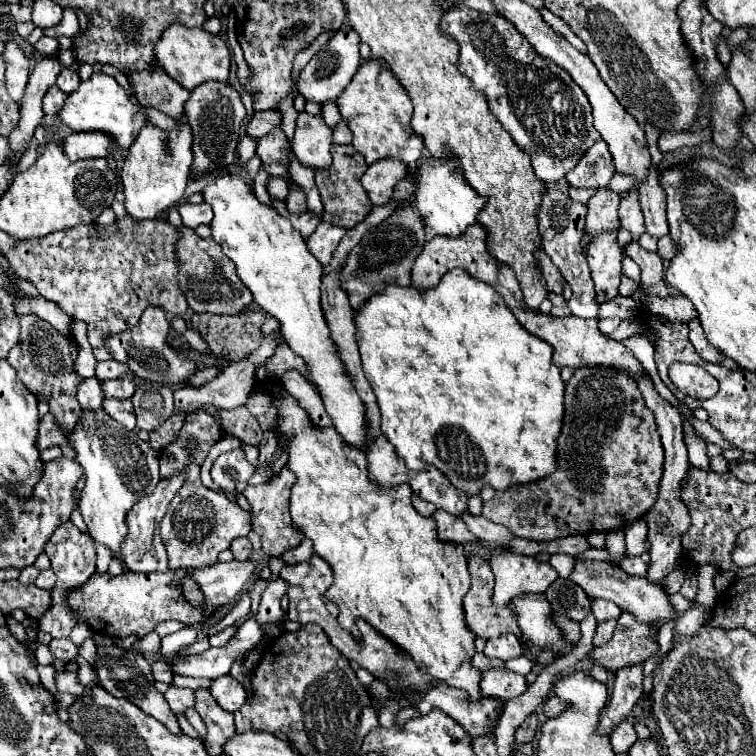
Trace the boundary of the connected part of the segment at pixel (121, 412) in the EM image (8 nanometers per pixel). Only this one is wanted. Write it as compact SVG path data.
M104 398L104 410L118 420L120 424L124 424L128 430L136 428L136 414L132 408L130 400L118 400L118 398Z

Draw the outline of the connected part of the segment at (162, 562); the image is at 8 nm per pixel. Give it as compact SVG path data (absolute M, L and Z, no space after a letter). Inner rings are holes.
M182 474L158 482L158 486L154 488L154 492L152 492L150 496L142 498L138 504L134 504L134 508L128 512L128 516L126 516L128 534L126 534L126 538L122 540L122 544L120 544L122 560L124 560L124 564L126 564L128 570L132 570L132 572L154 572L154 570L166 572L166 570L168 570L168 558L166 558L164 546L160 544L158 526L160 526L160 520L162 520L164 514L166 514L166 508L168 508L170 500L172 500L174 494L180 490L182 482L184 482L184 476L182 476Z

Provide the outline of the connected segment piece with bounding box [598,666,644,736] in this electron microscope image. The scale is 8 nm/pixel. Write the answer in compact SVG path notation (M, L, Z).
M642 666L640 668L624 668L616 674L614 692L608 706L600 712L598 732L610 736L610 732L628 718L636 700L644 694L642 688Z

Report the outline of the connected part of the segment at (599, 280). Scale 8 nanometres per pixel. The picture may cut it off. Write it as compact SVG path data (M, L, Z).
M616 230L600 232L588 246L588 266L592 280L596 284L598 304L618 296L620 276L622 276L624 248L618 244Z

